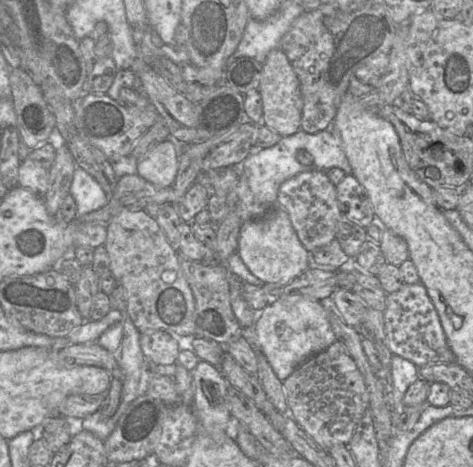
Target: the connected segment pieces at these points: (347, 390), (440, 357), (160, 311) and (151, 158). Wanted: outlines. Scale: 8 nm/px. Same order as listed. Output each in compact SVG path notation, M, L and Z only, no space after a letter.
M335 341L300 364L283 381L291 417L322 449L348 445L357 424L369 409L369 394L362 374L345 346Z
M421 282L404 283L399 290L387 294L383 316L387 345L392 354L411 361L418 368L431 363L455 363L438 313Z
M123 209L107 223L106 230L107 236L104 247L110 259L110 271L124 289L127 315L140 333L164 330L173 335L194 337L194 295L183 275L179 252L167 240L156 219L144 210Z
M169 138L138 159L136 173L159 188L173 185L179 167L179 144Z

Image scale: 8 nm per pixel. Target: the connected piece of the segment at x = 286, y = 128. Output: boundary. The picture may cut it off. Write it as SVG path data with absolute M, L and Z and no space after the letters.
M280 49L271 50L262 64L261 81L258 91L263 102L262 123L281 135L293 135L301 129L303 100L299 80L287 56Z

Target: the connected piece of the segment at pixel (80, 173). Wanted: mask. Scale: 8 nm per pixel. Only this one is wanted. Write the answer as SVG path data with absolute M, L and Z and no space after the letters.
M80 167L75 169L70 194L76 202L77 217L101 209L108 202L100 184Z

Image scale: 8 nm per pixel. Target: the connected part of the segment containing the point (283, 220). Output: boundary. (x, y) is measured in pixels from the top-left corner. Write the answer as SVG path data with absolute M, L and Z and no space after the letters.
M277 204L264 217L242 222L237 253L254 276L280 286L289 284L311 266L311 253L300 242L288 213Z

